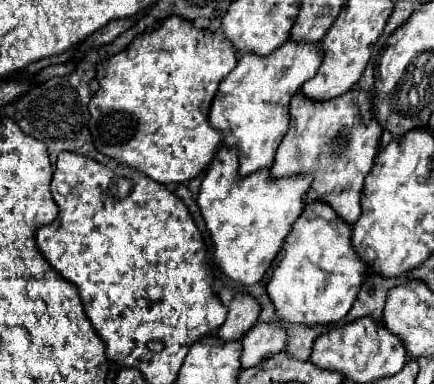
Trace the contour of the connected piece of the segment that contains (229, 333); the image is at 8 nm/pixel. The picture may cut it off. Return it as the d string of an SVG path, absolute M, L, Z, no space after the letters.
M222 288L218 292L218 298L226 306L228 316L226 322L218 328L216 338L222 342L240 340L256 324L260 314L260 304L252 296L242 294L240 290L234 288Z

